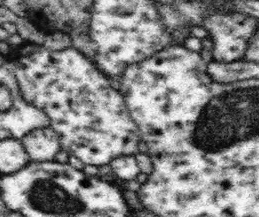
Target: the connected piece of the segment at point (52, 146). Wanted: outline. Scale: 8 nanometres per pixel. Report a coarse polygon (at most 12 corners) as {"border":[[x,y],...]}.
{"border":[[51,126],[21,138],[34,162],[52,162],[61,151]]}

